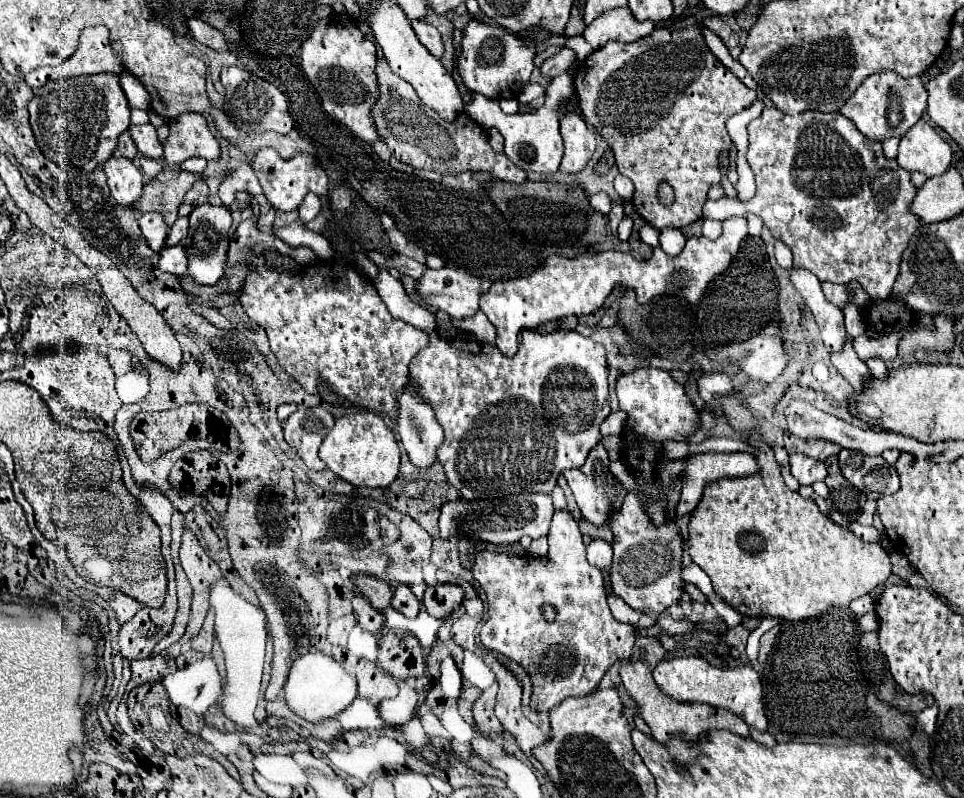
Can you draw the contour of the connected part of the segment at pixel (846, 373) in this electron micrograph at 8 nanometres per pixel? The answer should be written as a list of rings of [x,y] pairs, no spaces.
[[[847,335],[847,345],[843,345],[843,351],[831,355],[831,363],[851,383],[851,387],[855,391],[861,391],[863,381],[871,377],[871,371],[867,369],[867,365],[857,357],[857,353],[853,349],[853,337],[849,337],[849,335]]]

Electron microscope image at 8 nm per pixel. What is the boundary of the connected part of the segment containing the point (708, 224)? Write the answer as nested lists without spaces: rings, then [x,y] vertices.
[[[705,219],[703,221],[703,235],[707,239],[717,239],[721,235],[721,221],[713,221],[713,219]]]

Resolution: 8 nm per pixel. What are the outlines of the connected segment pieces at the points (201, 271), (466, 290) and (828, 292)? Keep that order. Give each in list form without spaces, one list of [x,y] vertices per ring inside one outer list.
[[[195,205],[193,213],[189,215],[189,277],[195,285],[215,285],[223,277],[223,265],[229,245],[229,227],[231,227],[231,213],[229,209],[213,207],[213,205]]]
[[[427,269],[423,279],[417,281],[415,291],[427,305],[439,307],[457,319],[475,315],[479,311],[481,281],[469,275],[465,269]]]
[[[821,283],[825,297],[835,303],[837,307],[845,307],[851,303],[851,291],[847,291],[847,285],[835,285],[835,283]]]

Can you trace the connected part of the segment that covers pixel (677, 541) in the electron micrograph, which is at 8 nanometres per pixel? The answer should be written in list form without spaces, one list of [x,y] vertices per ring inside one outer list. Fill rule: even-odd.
[[[675,479],[675,485],[665,491],[669,511],[667,521],[661,527],[655,527],[643,511],[643,501],[647,497],[639,497],[635,491],[627,493],[619,511],[611,515],[611,531],[613,531],[613,565],[611,565],[611,587],[613,593],[619,595],[631,609],[643,613],[663,613],[673,603],[679,603],[683,595],[681,581],[681,547],[683,539],[679,535],[679,527],[673,523],[675,505],[681,493],[681,479]]]

